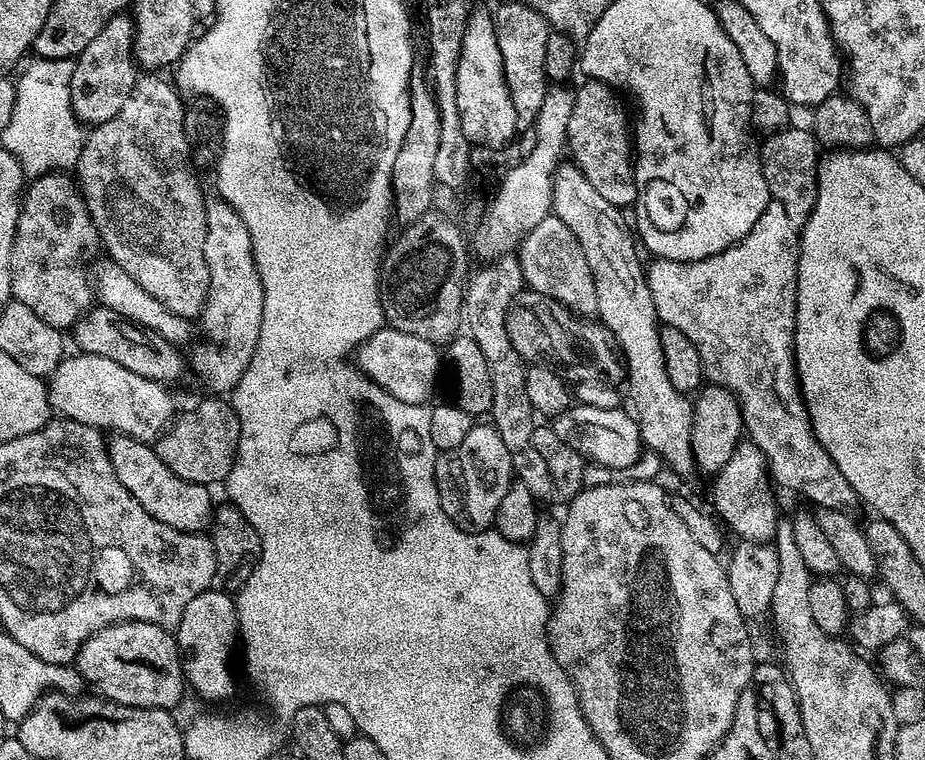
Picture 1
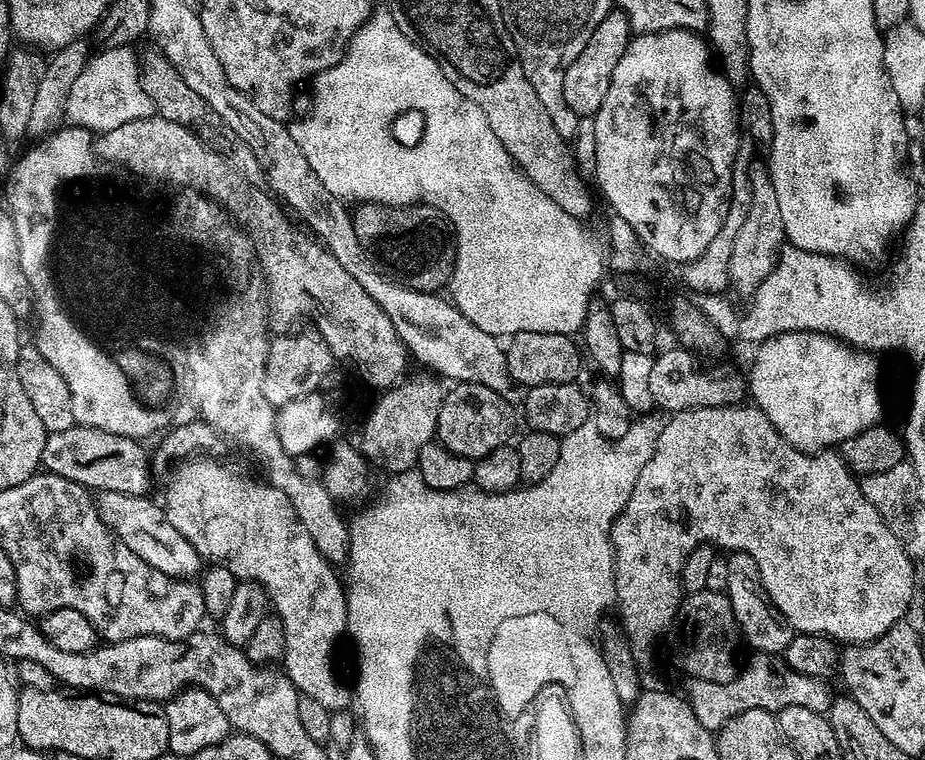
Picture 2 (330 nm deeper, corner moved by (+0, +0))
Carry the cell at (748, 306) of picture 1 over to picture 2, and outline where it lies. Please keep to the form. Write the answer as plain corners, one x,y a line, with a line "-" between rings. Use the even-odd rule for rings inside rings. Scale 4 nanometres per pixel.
764,164
754,165
754,202
750,214
743,223
742,230
735,239
734,252
729,260
729,281
731,287
737,288
744,298
751,297
756,287
772,273
776,258
781,248
785,247
784,227
782,226
782,209
778,207
778,194
774,194
772,179

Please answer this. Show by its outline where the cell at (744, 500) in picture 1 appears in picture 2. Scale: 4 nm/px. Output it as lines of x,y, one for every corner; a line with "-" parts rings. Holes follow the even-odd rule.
733,552
726,559
726,593
730,606
734,610
734,618
739,635
749,644
749,649
757,652
783,654
786,646
790,646
794,635
790,622
779,612
773,597
764,589
760,581
760,564
751,552

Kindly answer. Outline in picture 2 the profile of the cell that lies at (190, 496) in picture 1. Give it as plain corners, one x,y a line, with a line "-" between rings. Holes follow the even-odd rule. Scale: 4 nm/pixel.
77,426
61,432
49,432
46,438
46,450
42,450
42,464
49,472
66,478
70,482
78,482
89,490
101,492
117,492
131,496
143,496
148,488
148,456
144,453
145,445
138,440
131,440
118,434
110,434
106,430

